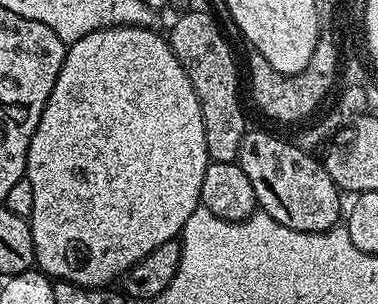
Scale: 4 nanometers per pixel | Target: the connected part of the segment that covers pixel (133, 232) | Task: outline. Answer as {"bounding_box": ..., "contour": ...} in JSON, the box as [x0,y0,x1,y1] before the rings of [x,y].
{"bounding_box":[26,26,210,287],"contour":[[[140,26],[106,27],[105,30],[82,36],[65,49],[64,63],[58,72],[58,80],[54,80],[50,100],[46,100],[46,108],[30,140],[26,171],[26,182],[32,185],[30,225],[36,253],[35,265],[53,280],[72,282],[84,287],[107,287],[114,283],[112,281],[115,278],[116,281],[123,279],[132,269],[132,265],[154,252],[158,244],[173,241],[186,224],[186,220],[190,220],[190,216],[200,206],[202,176],[206,176],[210,161],[206,148],[206,132],[202,128],[202,108],[182,64],[174,56],[172,45],[163,33],[156,33],[158,32],[155,29]]]}

